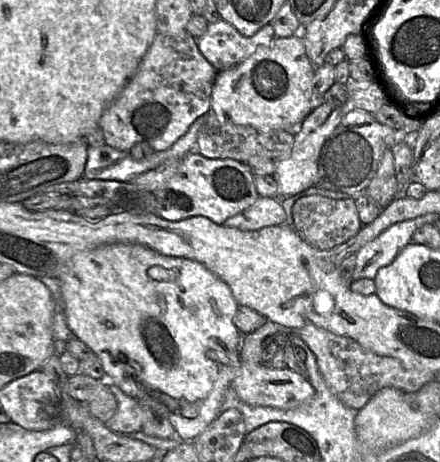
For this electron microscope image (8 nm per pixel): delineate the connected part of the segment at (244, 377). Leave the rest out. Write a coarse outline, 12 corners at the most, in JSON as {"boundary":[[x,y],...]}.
{"boundary":[[241,360],[230,388],[250,405],[288,410],[311,399],[306,376]]}

